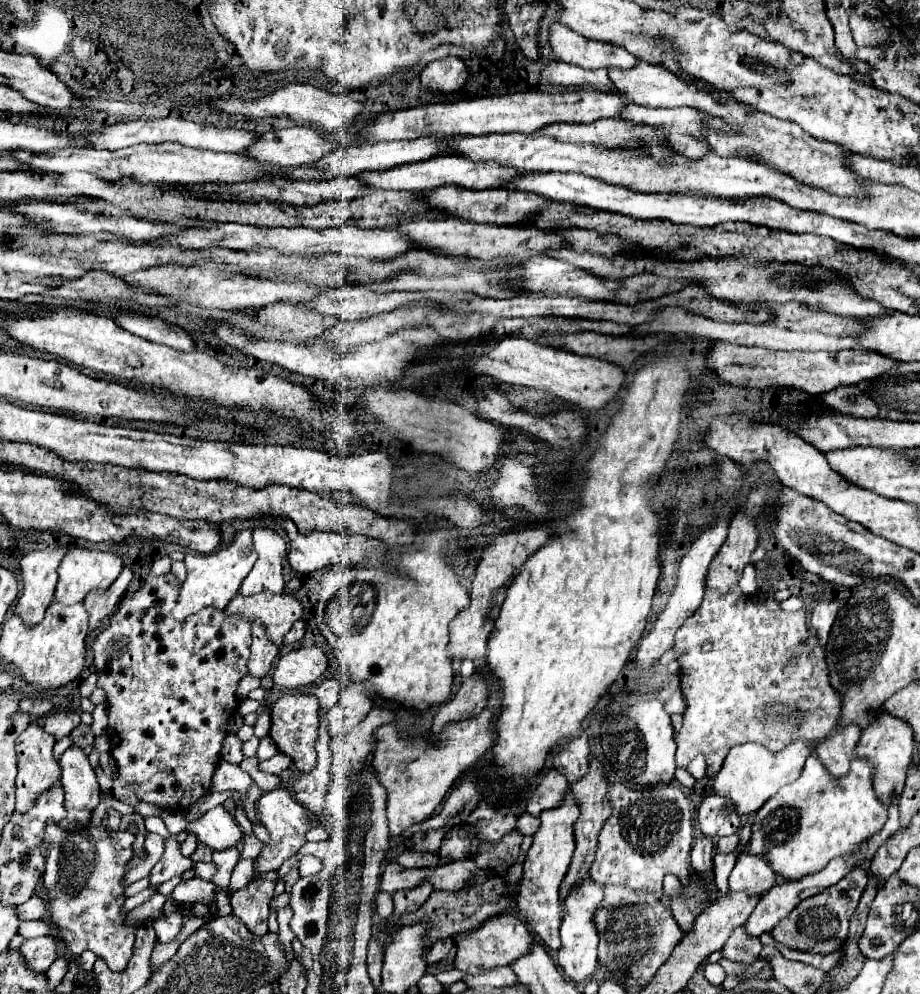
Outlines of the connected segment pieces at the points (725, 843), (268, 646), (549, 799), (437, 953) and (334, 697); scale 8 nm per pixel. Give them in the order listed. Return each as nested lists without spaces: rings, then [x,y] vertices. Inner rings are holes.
[[[732,834],[732,836],[724,836],[724,838],[720,838],[720,840],[718,840],[716,848],[718,848],[718,852],[726,854],[726,852],[732,852],[732,850],[738,846],[738,842],[740,842],[738,834]]]
[[[254,620],[252,622],[252,646],[250,646],[250,660],[248,660],[248,670],[252,676],[266,676],[272,668],[272,662],[278,654],[278,648],[276,644],[268,638],[264,626]]]
[[[550,768],[546,774],[542,774],[542,778],[538,780],[538,784],[532,786],[532,790],[526,796],[526,810],[532,816],[538,816],[542,810],[554,808],[556,804],[560,804],[560,796],[568,790],[568,780],[562,772],[558,772],[556,768]]]
[[[444,938],[444,940],[438,940],[438,942],[434,942],[432,944],[432,948],[428,950],[428,956],[426,956],[426,960],[428,960],[428,964],[434,964],[434,962],[440,962],[448,952],[450,952],[450,948],[452,948],[452,938]]]
[[[326,678],[316,690],[316,696],[320,698],[320,708],[330,710],[338,702],[338,696],[340,696],[342,688],[344,686],[342,686],[340,678]]]

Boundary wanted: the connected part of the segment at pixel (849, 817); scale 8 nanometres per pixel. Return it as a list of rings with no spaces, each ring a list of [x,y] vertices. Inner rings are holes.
[[[812,752],[800,778],[780,788],[780,792],[756,812],[750,852],[766,854],[774,872],[788,880],[818,872],[832,858],[852,852],[860,842],[876,834],[888,818],[888,806],[874,794],[872,776],[870,760],[856,756],[850,764],[850,772],[834,778]]]

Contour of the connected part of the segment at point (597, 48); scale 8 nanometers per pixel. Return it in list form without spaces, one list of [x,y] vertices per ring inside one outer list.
[[[558,22],[550,26],[550,50],[556,62],[576,64],[588,70],[610,66],[632,68],[638,62],[638,58],[626,52],[626,48],[620,48],[610,42],[588,40]]]

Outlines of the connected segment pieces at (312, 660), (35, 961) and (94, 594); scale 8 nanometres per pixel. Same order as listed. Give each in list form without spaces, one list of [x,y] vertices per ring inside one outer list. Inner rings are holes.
[[[306,646],[284,654],[272,678],[274,684],[282,688],[298,688],[304,684],[312,684],[326,672],[326,668],[328,668],[328,658],[324,650],[316,646]]]
[[[40,936],[26,940],[20,946],[20,952],[24,952],[28,966],[36,968],[38,972],[46,972],[62,952],[62,942],[56,936]]]
[[[124,568],[110,588],[106,588],[106,590],[92,590],[86,596],[84,604],[86,604],[88,614],[90,614],[90,630],[94,630],[108,614],[112,614],[112,610],[120,602],[122,594],[128,590],[130,580],[132,580],[132,570]]]

